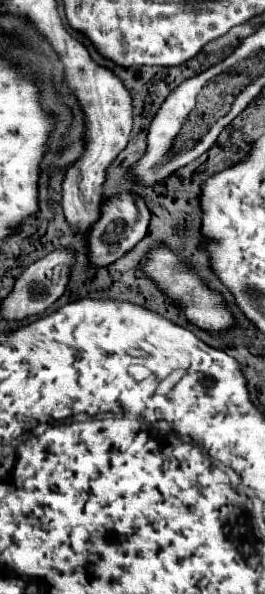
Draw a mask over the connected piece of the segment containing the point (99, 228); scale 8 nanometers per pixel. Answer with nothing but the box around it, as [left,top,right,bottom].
[88,194,150,266]

